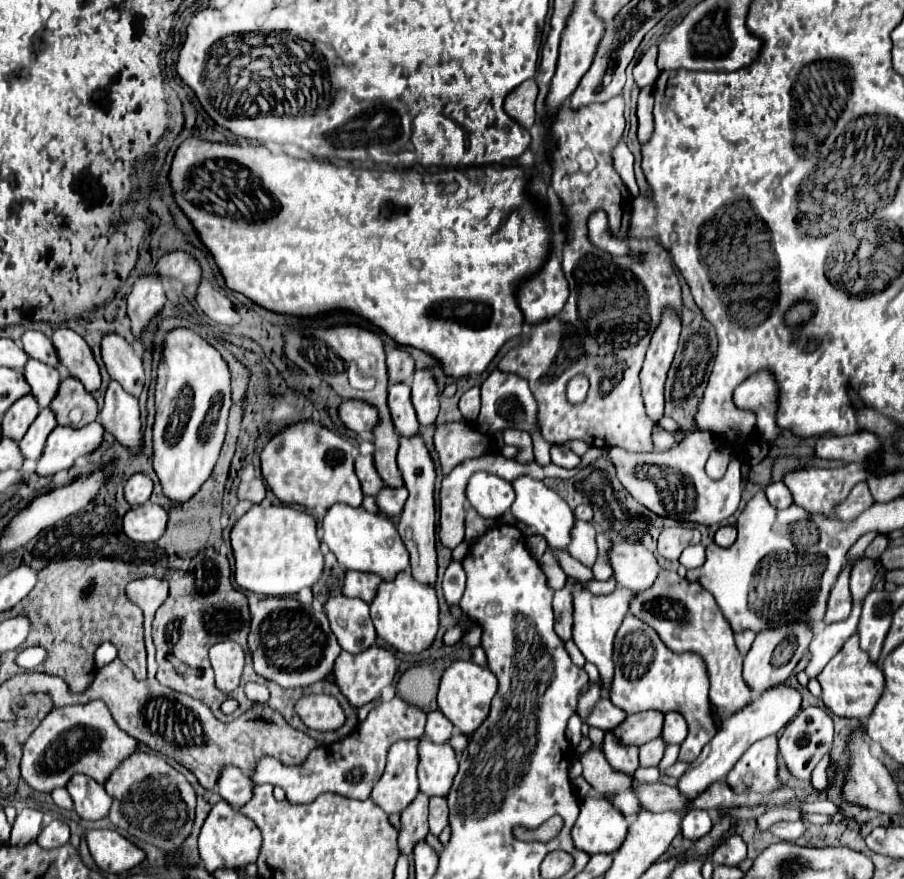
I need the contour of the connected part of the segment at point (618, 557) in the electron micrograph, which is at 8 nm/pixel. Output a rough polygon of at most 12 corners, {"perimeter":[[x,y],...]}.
{"perimeter":[[613,541],[607,557],[617,585],[651,587],[661,571],[639,543]]}

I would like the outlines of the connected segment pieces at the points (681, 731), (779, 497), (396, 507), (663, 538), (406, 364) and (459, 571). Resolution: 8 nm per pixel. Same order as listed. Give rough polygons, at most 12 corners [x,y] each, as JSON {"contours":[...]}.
{"contours":[[[667,713],[663,739],[681,743],[687,737],[687,723],[681,713]],[[785,483],[767,487],[767,497],[777,509],[793,505]],[[385,487],[377,505],[389,517],[401,515],[407,489]],[[667,527],[659,555],[675,561],[693,543],[691,527]],[[407,351],[387,355],[391,383],[411,383],[415,363]],[[453,561],[443,575],[447,603],[459,603],[465,591],[465,571]]]}

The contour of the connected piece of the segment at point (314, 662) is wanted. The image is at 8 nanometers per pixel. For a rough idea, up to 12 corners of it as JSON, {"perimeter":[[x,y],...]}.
{"perimeter":[[295,597],[249,603],[259,675],[321,681],[341,647],[323,609]]}

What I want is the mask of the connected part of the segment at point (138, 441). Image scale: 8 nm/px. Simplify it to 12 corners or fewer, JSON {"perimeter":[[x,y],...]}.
{"perimeter":[[113,379],[101,425],[131,451],[141,451],[137,397]]}

